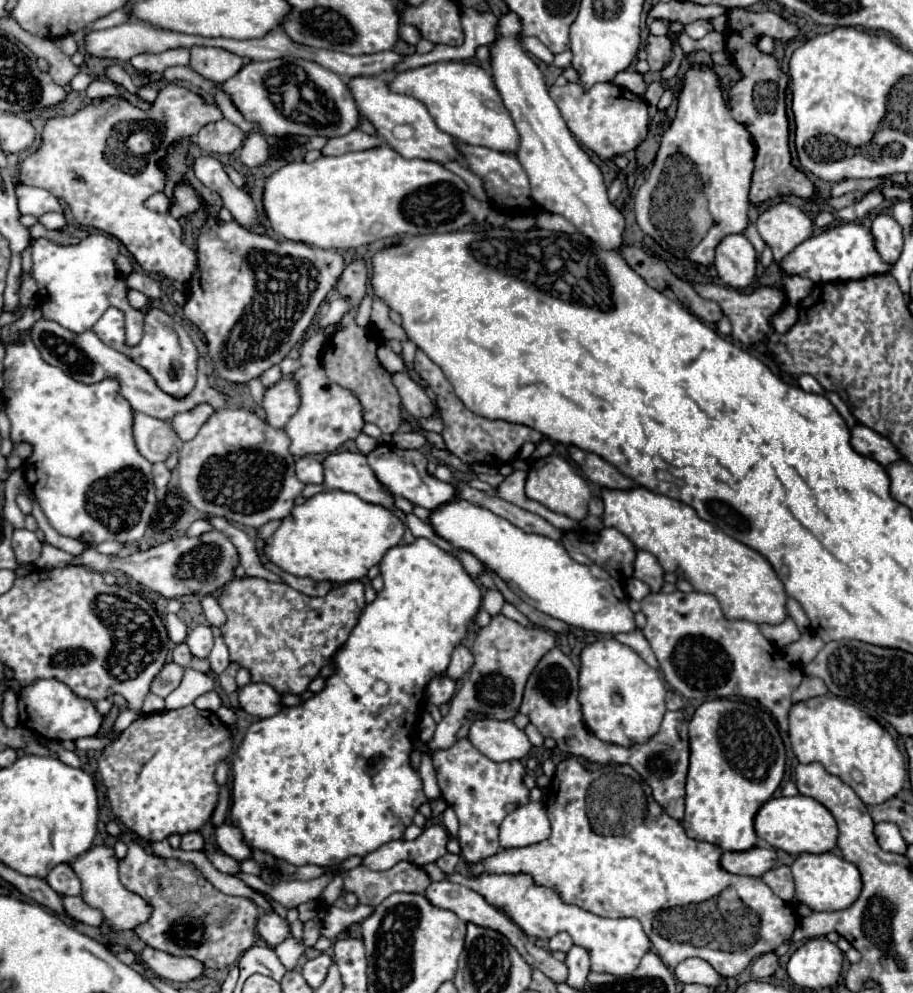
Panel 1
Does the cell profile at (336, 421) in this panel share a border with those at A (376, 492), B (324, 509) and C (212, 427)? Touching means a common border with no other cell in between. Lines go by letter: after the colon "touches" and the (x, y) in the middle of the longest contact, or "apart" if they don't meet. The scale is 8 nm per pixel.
A: touches (330, 452)
B: apart
C: touches (290, 443)

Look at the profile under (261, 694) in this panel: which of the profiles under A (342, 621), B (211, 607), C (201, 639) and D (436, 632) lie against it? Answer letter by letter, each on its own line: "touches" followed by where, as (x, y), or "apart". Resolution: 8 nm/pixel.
A: touches (270, 686)
B: apart
C: apart
D: touches (272, 715)

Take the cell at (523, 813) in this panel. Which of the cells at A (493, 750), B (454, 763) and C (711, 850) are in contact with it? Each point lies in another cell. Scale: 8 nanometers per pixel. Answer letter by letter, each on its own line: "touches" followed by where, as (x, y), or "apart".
A: apart
B: touches (502, 821)
C: touches (531, 844)

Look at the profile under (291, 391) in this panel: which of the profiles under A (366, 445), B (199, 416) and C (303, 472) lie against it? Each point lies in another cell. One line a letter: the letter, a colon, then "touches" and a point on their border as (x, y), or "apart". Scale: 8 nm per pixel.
A: apart
B: apart
C: apart

